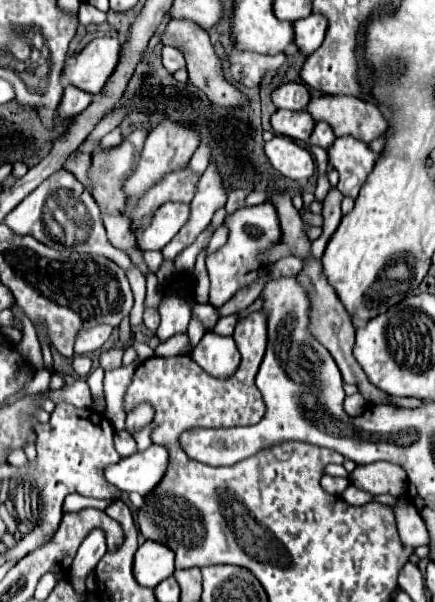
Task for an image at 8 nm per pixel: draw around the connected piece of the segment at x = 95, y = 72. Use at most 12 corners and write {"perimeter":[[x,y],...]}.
{"perimeter":[[116,37],[92,39],[64,75],[98,95],[118,57]]}

